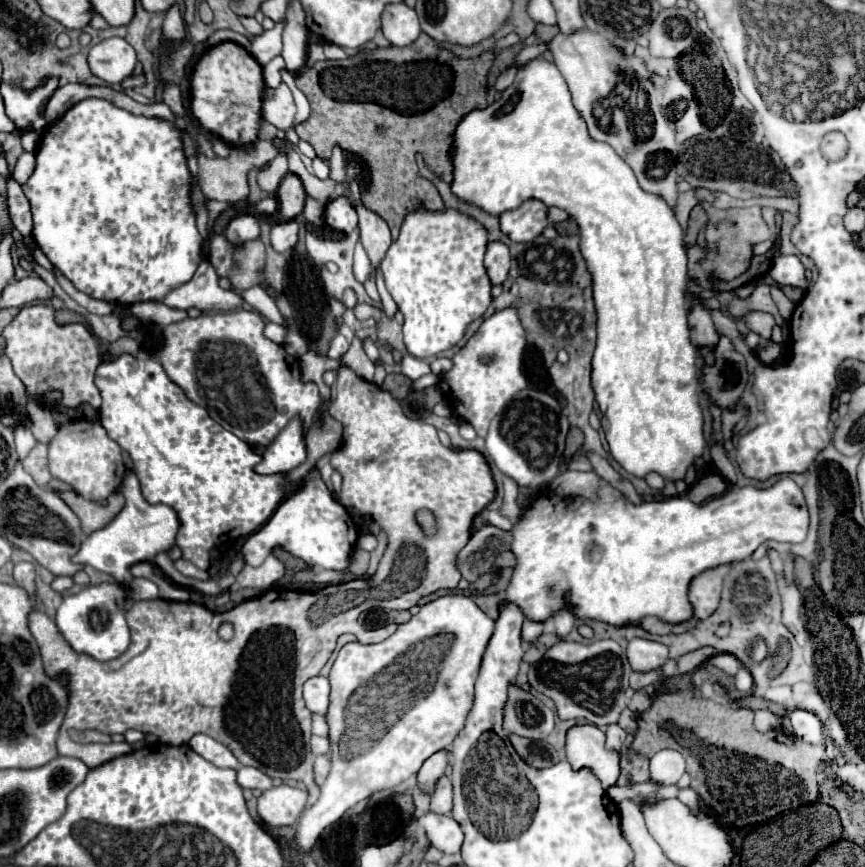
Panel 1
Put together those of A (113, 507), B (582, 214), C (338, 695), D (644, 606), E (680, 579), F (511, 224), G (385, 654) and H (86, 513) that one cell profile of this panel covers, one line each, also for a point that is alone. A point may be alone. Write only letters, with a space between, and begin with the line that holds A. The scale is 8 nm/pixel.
A H
B
C G
D E
F

